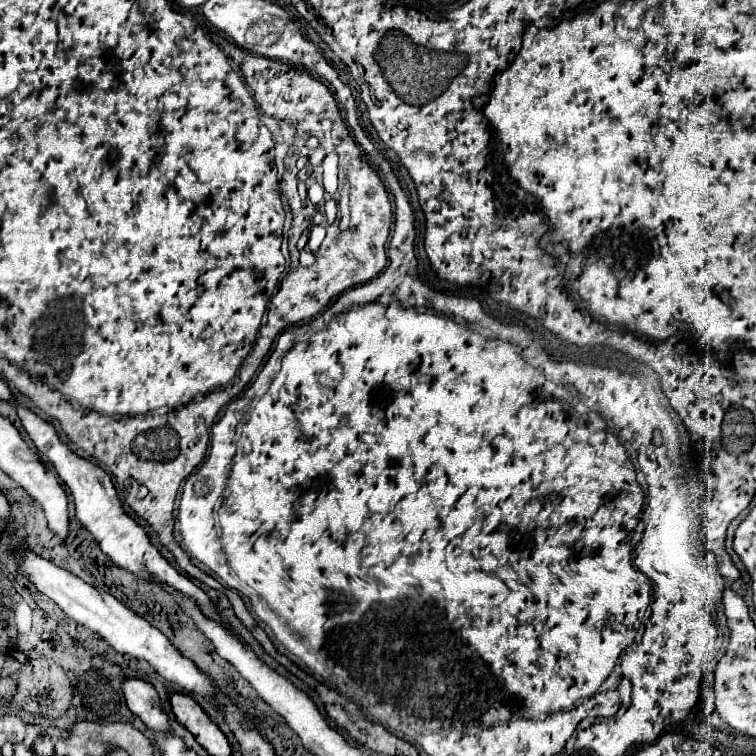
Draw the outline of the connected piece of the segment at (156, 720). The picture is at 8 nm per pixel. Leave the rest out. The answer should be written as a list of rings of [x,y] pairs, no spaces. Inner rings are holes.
[[[131,677],[121,683],[121,689],[125,695],[125,703],[133,715],[137,715],[149,729],[155,729],[159,733],[169,731],[167,715],[163,713],[159,695],[151,683]]]

